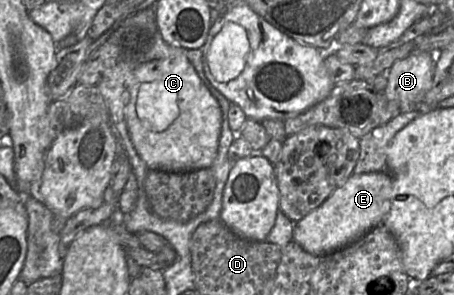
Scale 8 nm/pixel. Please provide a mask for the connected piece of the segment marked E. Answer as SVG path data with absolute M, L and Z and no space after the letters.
M387 171L353 173L319 207L294 222L293 240L314 255L328 254L347 246L383 224L391 208L392 191L392 179Z

